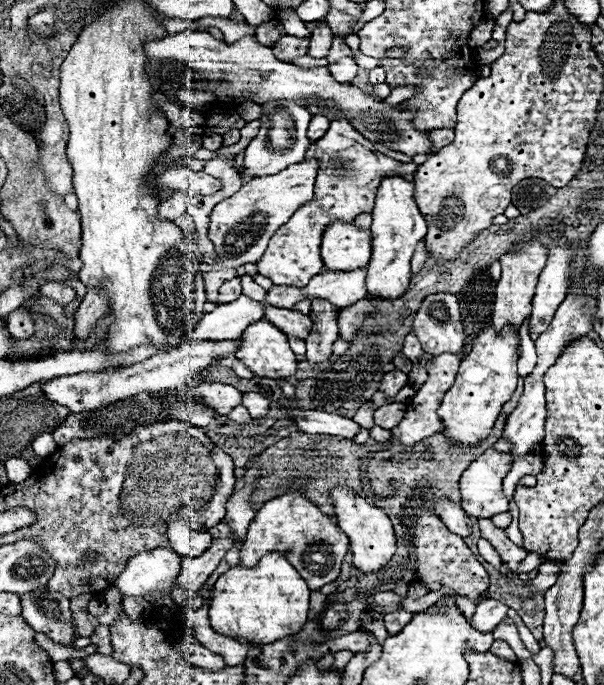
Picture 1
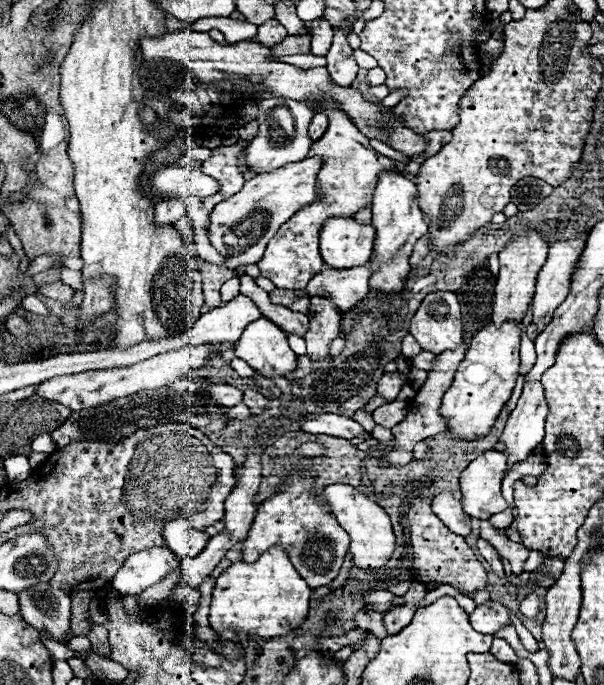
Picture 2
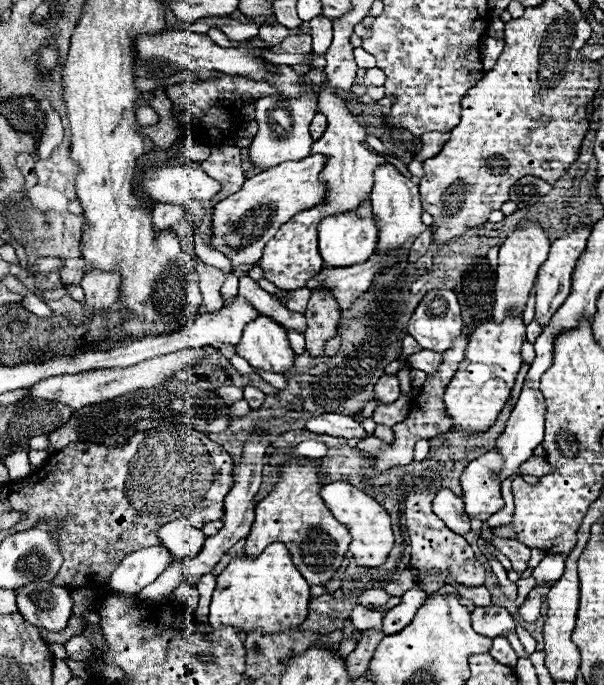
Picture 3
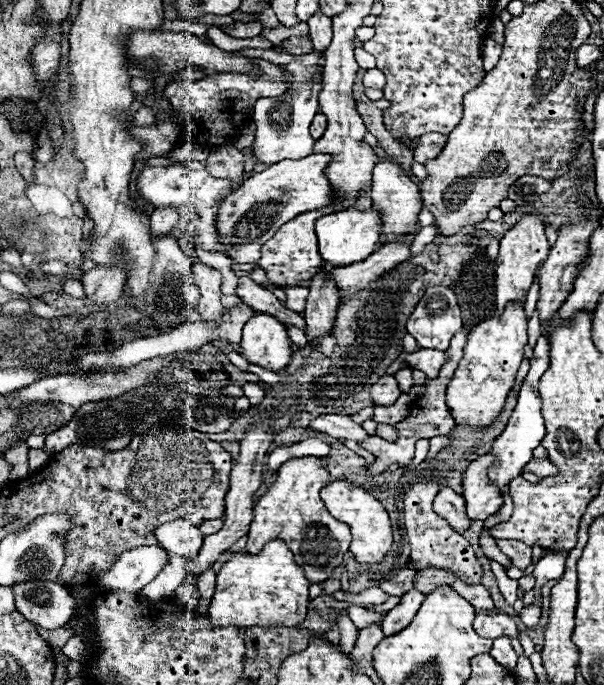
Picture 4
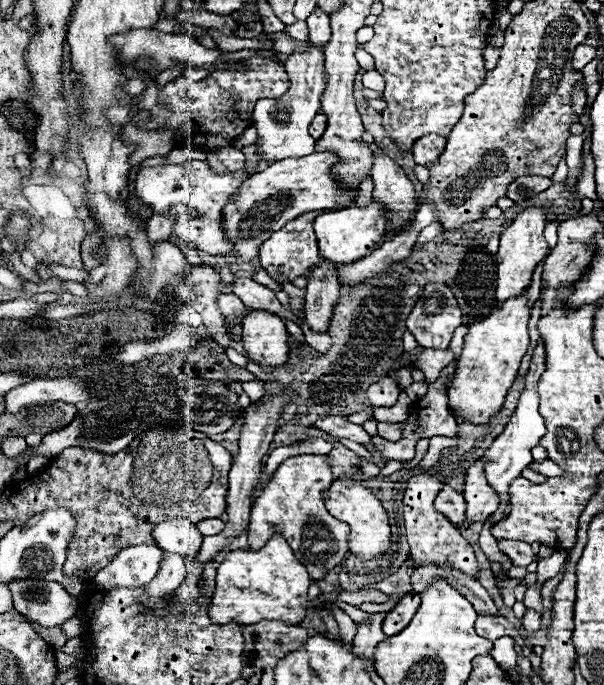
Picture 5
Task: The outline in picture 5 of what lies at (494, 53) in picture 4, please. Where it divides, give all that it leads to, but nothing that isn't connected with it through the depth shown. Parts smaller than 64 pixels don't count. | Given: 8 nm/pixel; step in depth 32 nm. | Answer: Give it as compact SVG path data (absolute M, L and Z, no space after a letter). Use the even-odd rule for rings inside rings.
M488 40L488 44L486 44L486 48L484 48L484 66L490 70L490 68L494 68L496 66L496 62L498 62L498 56L500 56L500 48L498 46L494 46L490 40Z

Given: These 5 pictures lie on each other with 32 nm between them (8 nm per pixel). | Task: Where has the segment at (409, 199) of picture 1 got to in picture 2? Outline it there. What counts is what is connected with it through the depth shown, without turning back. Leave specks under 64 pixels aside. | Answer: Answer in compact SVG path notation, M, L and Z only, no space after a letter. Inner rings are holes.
M382 172L378 176L378 186L372 202L372 226L376 230L376 240L374 240L374 254L372 254L374 260L370 266L372 272L368 286L372 292L400 294L410 274L408 258L414 250L414 244L428 232L424 214L416 200L416 184L412 184L398 172Z

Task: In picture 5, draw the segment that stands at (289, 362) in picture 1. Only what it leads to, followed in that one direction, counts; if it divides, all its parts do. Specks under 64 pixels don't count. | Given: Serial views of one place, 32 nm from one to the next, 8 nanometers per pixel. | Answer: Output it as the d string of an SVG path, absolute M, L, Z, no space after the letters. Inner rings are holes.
M252 310L242 324L242 346L256 364L278 368L288 362L290 354L286 324L270 312Z

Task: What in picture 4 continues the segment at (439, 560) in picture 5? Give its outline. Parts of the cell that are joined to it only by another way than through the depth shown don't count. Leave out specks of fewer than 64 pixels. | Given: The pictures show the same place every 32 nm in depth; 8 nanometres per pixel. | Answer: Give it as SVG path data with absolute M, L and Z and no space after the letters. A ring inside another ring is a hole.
M422 480L410 486L410 490L404 496L404 520L406 520L406 532L408 532L408 542L412 546L412 556L410 562L414 568L444 568L454 572L458 580L464 580L466 584L480 584L482 582L482 566L474 556L472 546L458 534L454 532L446 520L442 520L434 510L432 510L432 500L438 494L438 484L432 480Z

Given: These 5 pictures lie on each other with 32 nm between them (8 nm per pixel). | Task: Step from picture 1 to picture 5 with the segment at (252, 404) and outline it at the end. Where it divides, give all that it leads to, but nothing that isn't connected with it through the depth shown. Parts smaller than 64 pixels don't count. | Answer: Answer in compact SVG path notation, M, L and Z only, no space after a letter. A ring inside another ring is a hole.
M250 380L250 382L242 384L242 388L244 388L244 392L250 396L252 402L262 400L262 396L264 396L264 382L262 382L262 380Z

